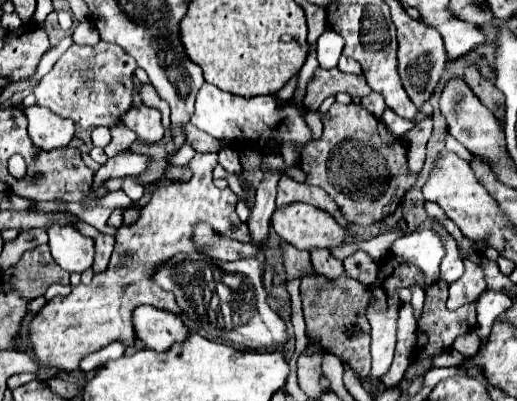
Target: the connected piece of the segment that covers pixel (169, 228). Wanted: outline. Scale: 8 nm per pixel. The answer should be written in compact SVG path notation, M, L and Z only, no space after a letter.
M196 153L192 161L188 164L189 169L192 172L192 177L188 183L184 185L166 185L162 189L158 189L150 203L146 207L140 209L140 219L138 223L130 225L130 227L120 227L114 235L116 239L116 245L114 245L114 253L112 253L112 259L110 259L110 265L104 273L98 273L94 275L92 283L90 285L78 285L72 289L72 293L68 297L54 297L50 299L36 315L34 319L30 321L28 325L28 339L30 339L30 345L34 349L34 357L38 359L38 363L42 367L52 367L52 369L58 369L58 371L76 371L80 361L88 355L88 353L94 353L102 347L106 347L108 343L112 341L122 341L126 345L132 345L134 343L134 327L132 327L132 309L138 307L138 305L152 305L152 307L158 307L158 309L166 309L166 311L172 311L172 313L180 313L180 309L176 307L176 301L174 301L174 295L162 291L160 287L156 287L148 275L160 265L164 263L164 259L170 259L172 255L176 255L178 251L184 251L184 253L192 253L196 251L196 247L192 245L190 237L192 237L192 225L196 221L208 221L212 225L214 231L218 231L220 235L226 235L226 237L232 237L232 239L238 239L238 241L244 241L244 243L250 243L250 233L248 233L248 227L246 223L242 223L236 215L236 193L226 187L226 189L218 189L214 183L212 183L212 169L216 167L218 163L218 153Z

